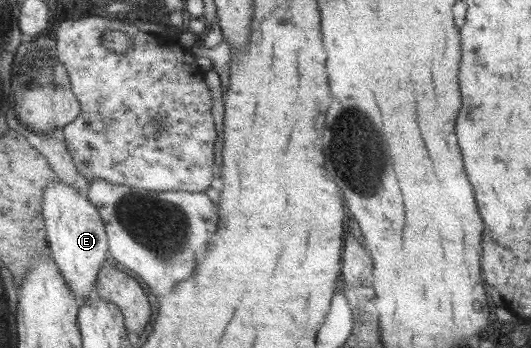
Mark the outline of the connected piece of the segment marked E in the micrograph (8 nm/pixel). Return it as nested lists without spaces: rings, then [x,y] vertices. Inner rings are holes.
[[[62,180],[50,183],[45,196],[45,216],[52,255],[62,267],[74,293],[86,302],[97,288],[102,269],[111,261],[105,218],[89,195]]]

